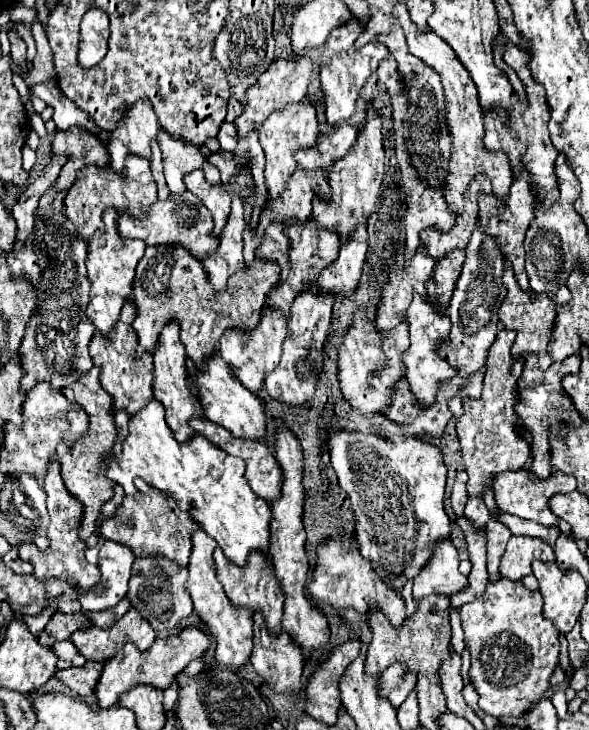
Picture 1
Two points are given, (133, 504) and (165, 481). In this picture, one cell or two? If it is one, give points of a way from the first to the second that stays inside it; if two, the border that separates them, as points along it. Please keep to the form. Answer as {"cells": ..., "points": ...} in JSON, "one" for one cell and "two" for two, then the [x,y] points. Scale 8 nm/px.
{"cells":"two","points":[[125,494],[131,495],[133,492],[136,492],[134,481],[140,478],[146,481],[148,485],[168,494],[168,497],[176,501],[178,506]]}

